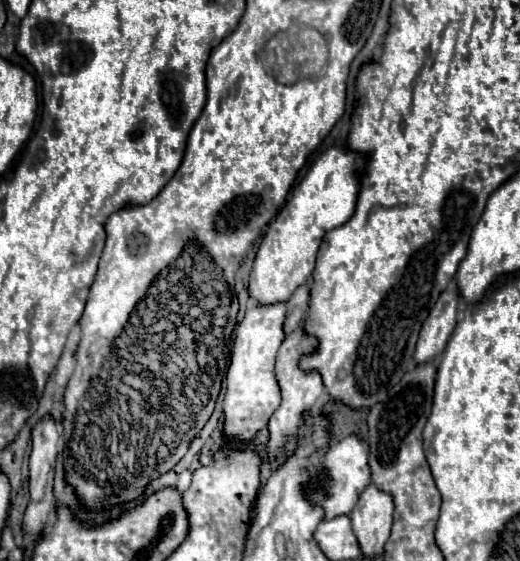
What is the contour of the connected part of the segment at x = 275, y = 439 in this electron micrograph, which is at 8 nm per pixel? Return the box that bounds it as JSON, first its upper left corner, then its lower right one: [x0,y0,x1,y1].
[268,325,324,457]

